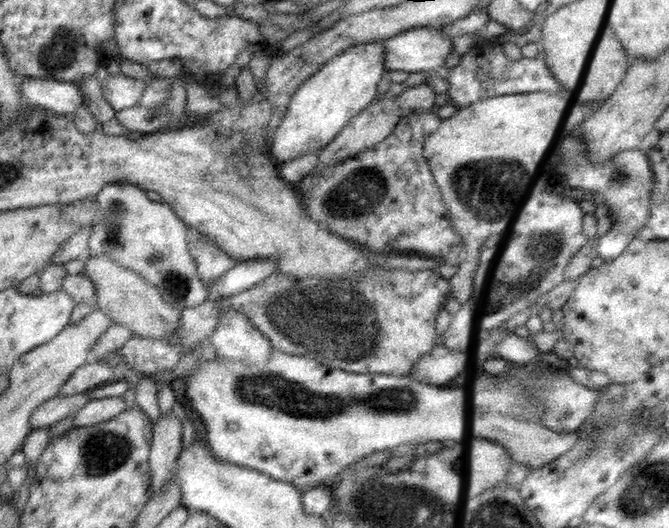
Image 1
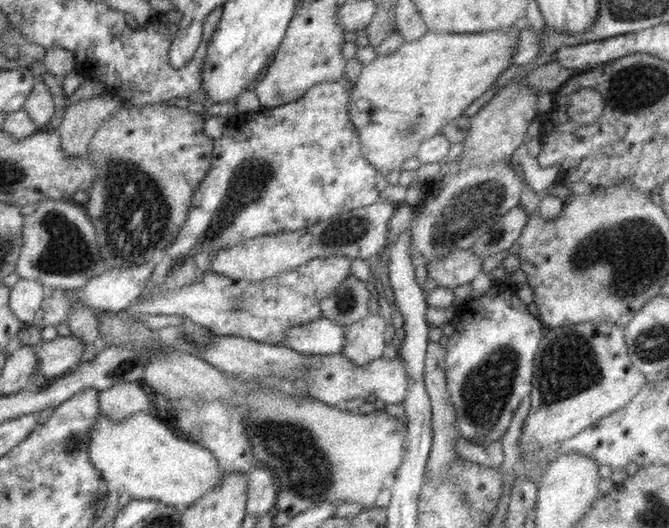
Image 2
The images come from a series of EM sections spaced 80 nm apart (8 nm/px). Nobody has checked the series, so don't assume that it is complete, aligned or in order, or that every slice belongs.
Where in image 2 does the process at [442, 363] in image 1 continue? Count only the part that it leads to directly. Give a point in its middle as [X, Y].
[322, 337]

